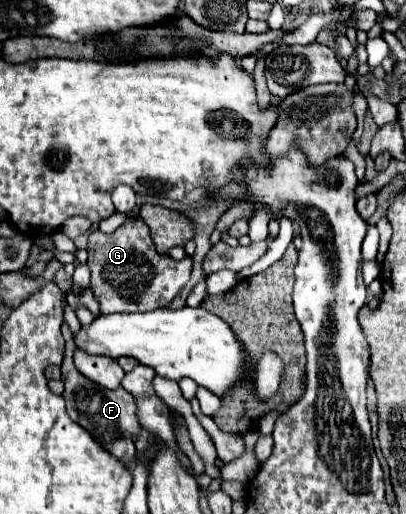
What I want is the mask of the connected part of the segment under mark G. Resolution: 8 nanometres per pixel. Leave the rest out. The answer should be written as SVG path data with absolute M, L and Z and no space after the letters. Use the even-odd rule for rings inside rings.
M142 218L128 220L112 234L102 234L100 230L88 236L88 266L92 270L92 292L100 302L102 314L112 312L146 312L156 308L166 308L168 302L180 292L188 282L192 270L192 256L182 262L170 256L160 256L152 244L148 226Z

